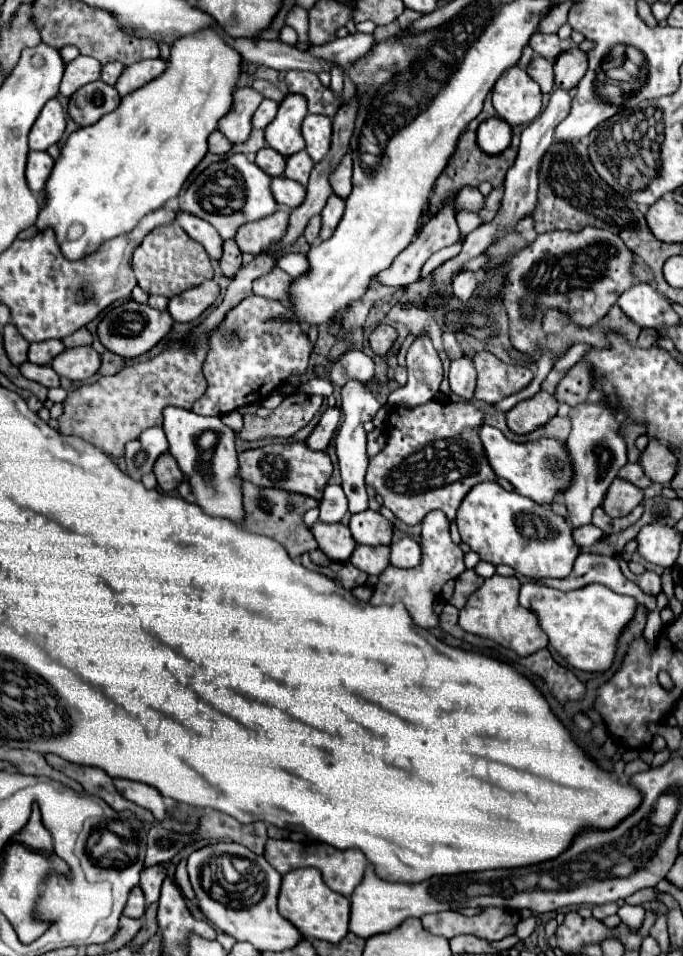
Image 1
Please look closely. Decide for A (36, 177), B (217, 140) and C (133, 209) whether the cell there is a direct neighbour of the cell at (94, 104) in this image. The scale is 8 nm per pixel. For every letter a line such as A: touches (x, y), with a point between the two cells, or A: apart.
A: apart
B: apart
C: touches (103, 116)

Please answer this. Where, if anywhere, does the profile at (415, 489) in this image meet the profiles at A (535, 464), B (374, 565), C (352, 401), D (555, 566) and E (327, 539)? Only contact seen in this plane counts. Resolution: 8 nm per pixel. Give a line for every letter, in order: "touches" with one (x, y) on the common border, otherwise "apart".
A: touches (485, 452)
B: apart
C: touches (365, 471)
D: touches (468, 492)
E: apart

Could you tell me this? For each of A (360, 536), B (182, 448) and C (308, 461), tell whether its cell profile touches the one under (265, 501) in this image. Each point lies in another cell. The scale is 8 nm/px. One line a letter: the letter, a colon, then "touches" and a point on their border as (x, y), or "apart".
A: apart
B: touches (242, 501)
C: touches (281, 489)

